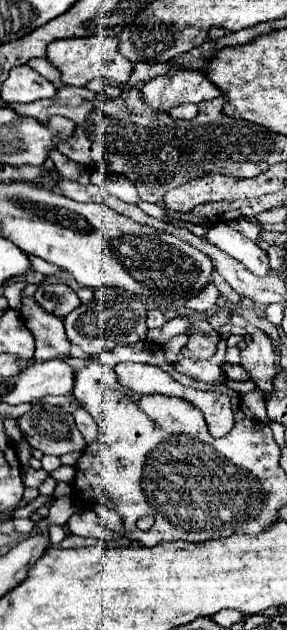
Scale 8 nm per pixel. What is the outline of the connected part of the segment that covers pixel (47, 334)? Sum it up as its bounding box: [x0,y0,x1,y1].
[19,297,71,361]

